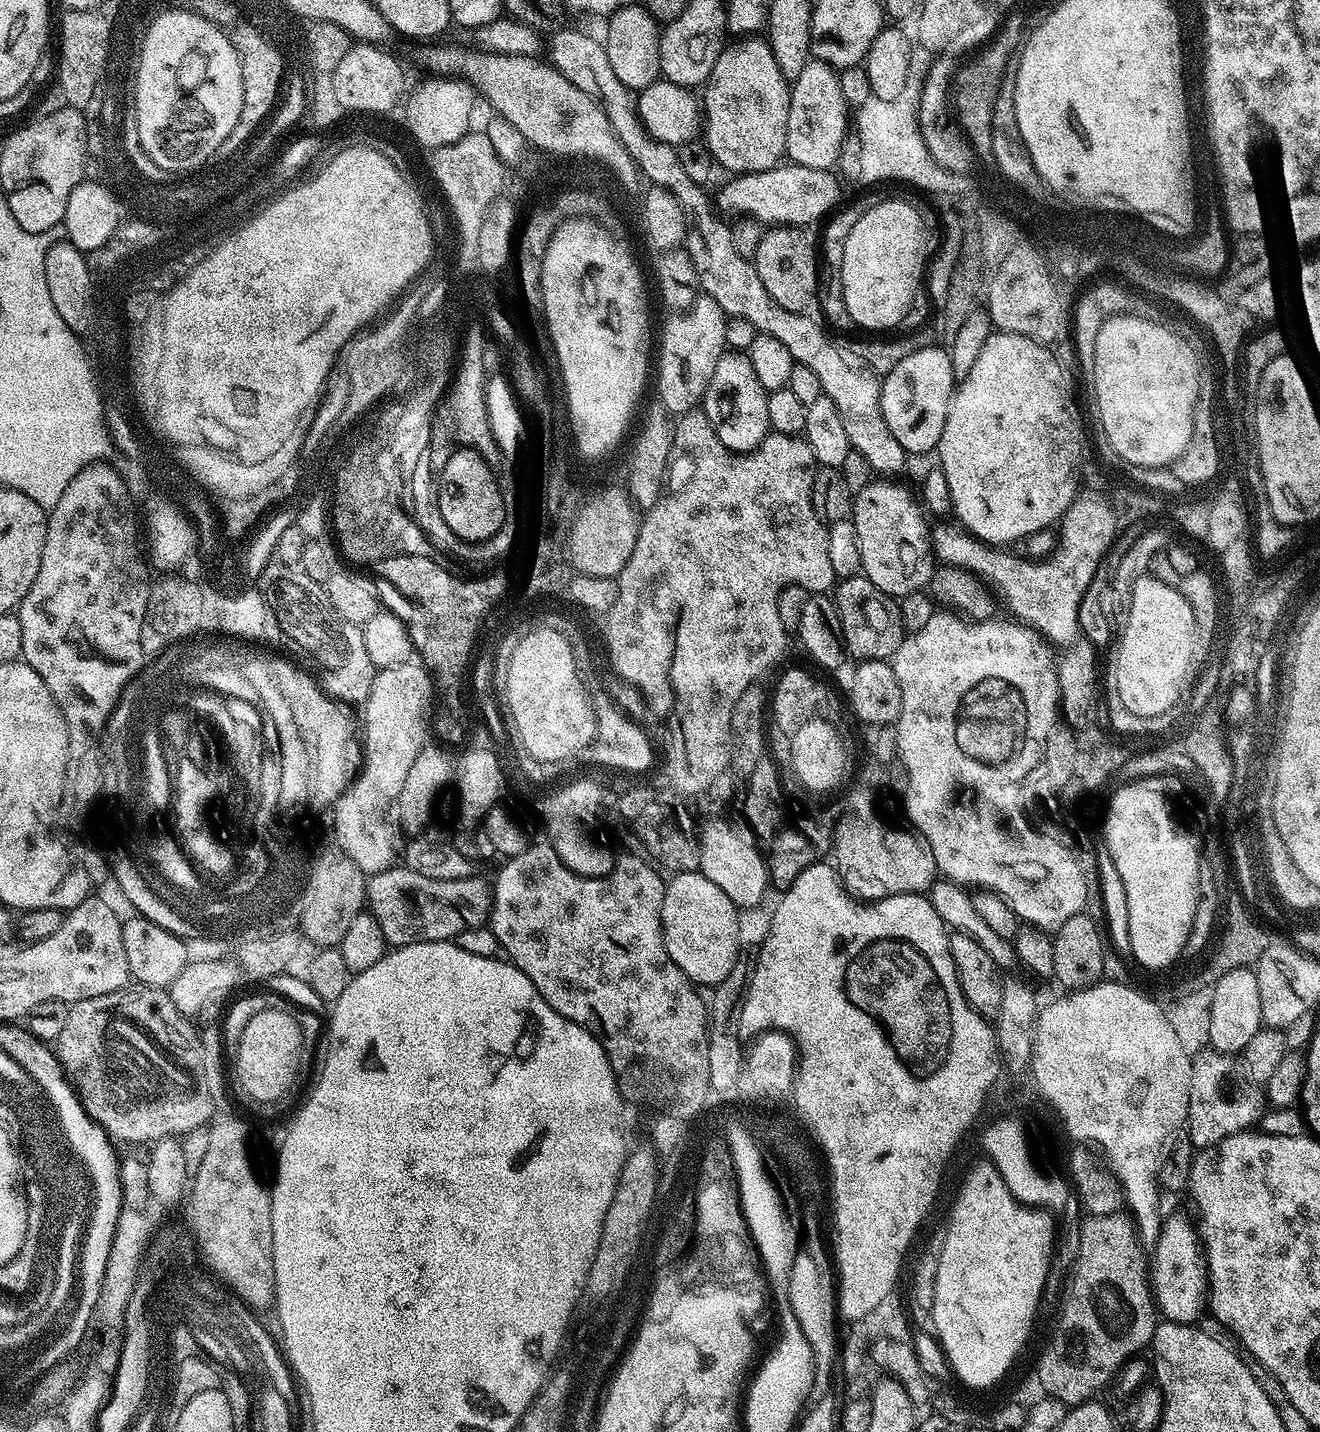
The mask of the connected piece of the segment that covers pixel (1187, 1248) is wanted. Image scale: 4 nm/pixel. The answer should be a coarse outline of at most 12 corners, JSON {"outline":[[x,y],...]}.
{"outline":[[1184,1216],[1150,1252],[1159,1315],[1195,1325],[1208,1308],[1208,1261]]}

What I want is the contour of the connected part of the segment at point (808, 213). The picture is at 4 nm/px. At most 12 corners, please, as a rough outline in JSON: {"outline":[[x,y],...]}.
{"outline":[[784,162],[719,185],[715,207],[808,226],[841,203],[827,168]]}

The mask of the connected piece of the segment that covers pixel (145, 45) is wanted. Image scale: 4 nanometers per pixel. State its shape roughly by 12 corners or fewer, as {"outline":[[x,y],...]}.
{"outline":[[180,8],[143,31],[135,124],[165,170],[238,122],[231,35]]}

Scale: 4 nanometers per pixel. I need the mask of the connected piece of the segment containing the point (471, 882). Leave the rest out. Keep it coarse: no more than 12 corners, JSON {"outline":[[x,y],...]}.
{"outline":[[403,866],[367,877],[367,911],[392,946],[483,928],[479,875],[435,880]]}

